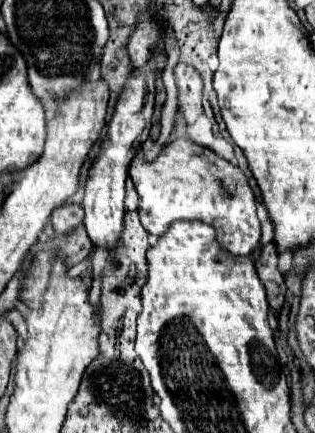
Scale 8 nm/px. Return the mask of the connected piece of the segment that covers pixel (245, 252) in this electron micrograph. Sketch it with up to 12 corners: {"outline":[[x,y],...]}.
{"outline":[[177,138],[131,160],[139,218],[161,236],[201,220],[249,256],[261,226],[247,176]]}

